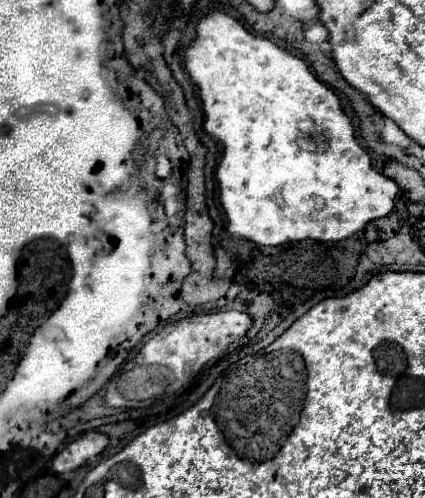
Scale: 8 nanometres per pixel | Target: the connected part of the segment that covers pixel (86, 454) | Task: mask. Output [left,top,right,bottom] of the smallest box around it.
[51,432,109,472]

